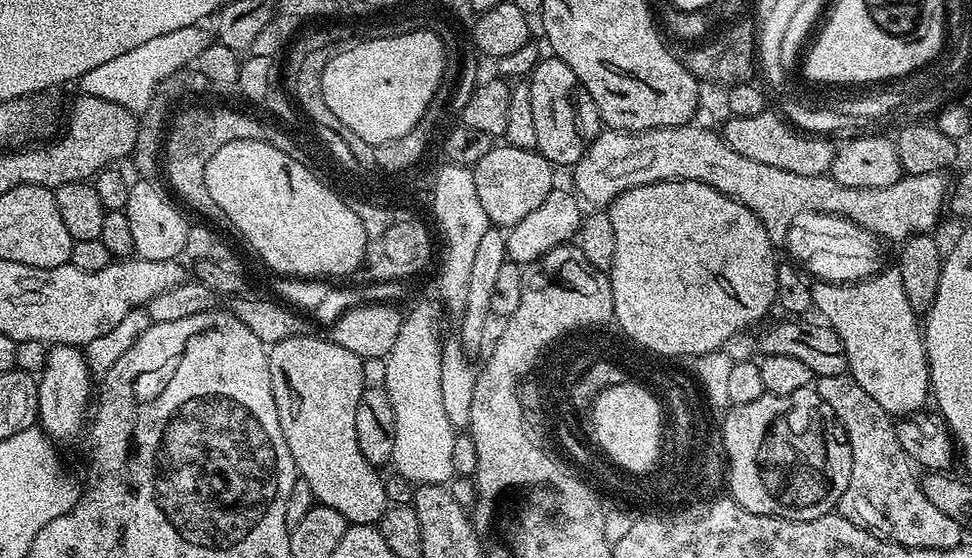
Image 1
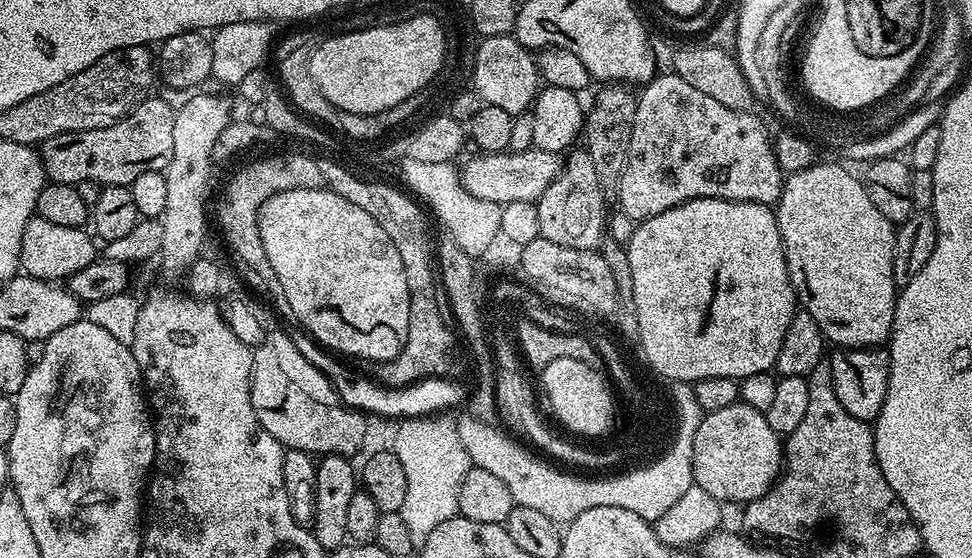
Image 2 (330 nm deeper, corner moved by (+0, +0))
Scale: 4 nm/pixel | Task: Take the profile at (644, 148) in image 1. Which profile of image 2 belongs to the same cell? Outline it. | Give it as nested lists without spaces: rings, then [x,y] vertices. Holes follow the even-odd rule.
[[[534,147],[521,152],[485,152],[466,161],[464,168],[462,164],[460,181],[476,198],[501,206],[510,202],[535,202],[546,190],[546,186],[550,186],[550,182],[554,182],[554,178],[559,176],[561,167],[562,160],[557,153]]]

